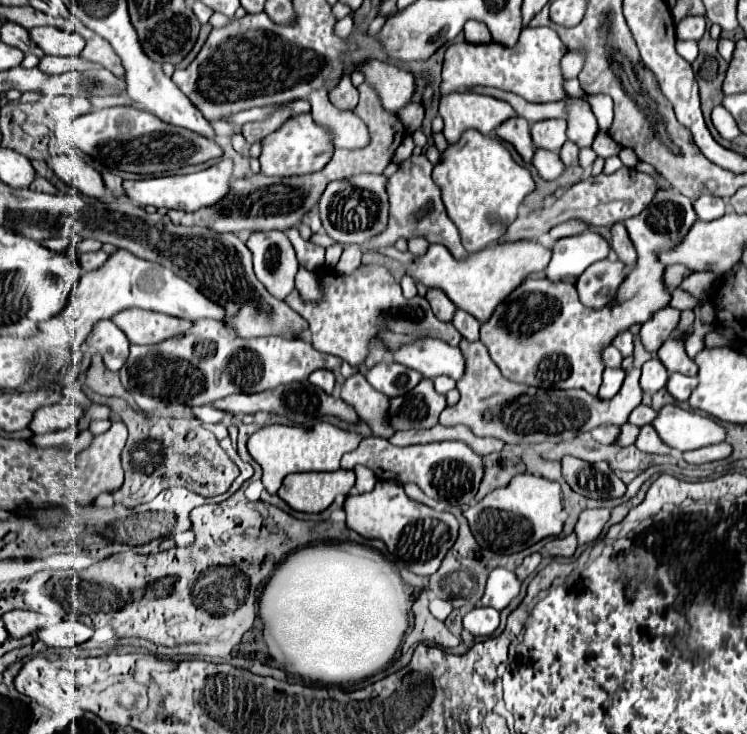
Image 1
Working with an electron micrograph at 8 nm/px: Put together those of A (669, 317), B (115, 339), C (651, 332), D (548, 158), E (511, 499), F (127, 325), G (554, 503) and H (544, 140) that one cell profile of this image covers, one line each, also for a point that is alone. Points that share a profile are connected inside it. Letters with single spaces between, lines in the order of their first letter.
A C
B
D
E G
F
H

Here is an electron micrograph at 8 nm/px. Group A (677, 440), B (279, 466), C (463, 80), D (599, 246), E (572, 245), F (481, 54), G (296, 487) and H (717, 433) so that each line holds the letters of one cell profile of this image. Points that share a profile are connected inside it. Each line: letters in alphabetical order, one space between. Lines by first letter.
A H
B
C F
D E
G

